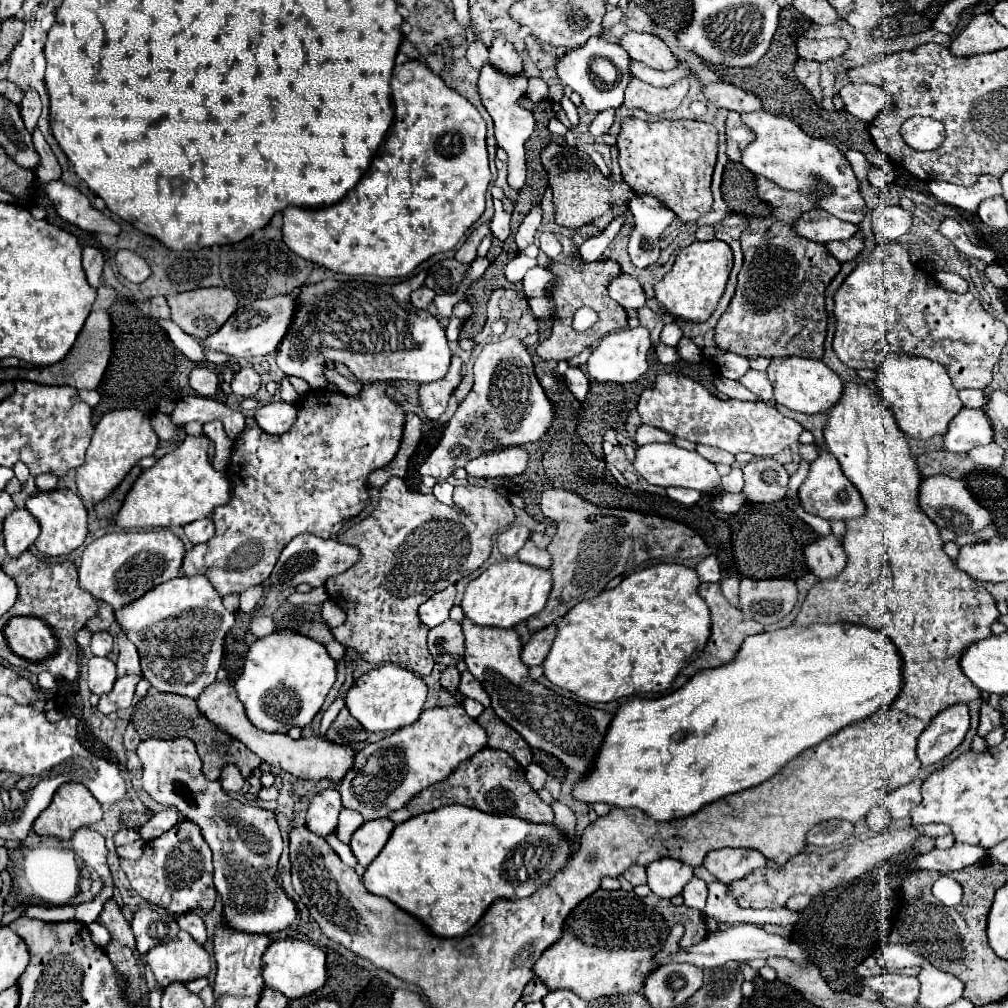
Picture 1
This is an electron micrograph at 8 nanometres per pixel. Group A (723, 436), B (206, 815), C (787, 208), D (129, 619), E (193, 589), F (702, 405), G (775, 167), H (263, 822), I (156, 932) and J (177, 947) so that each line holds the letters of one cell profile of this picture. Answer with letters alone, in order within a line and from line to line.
A F
B H
C
D E
G
I
J

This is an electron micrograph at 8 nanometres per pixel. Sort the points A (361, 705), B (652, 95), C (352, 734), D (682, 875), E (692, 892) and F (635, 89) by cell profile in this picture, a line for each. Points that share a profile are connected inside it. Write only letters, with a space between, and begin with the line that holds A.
A
B F
C
D
E

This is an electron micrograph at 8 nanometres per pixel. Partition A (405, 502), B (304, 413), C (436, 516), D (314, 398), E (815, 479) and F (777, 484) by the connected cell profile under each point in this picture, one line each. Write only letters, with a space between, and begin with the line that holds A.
A C
B D
E
F

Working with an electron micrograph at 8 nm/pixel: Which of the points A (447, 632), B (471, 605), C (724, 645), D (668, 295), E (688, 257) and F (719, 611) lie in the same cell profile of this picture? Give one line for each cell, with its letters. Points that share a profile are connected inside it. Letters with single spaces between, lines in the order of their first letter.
A
B
C F
D E

